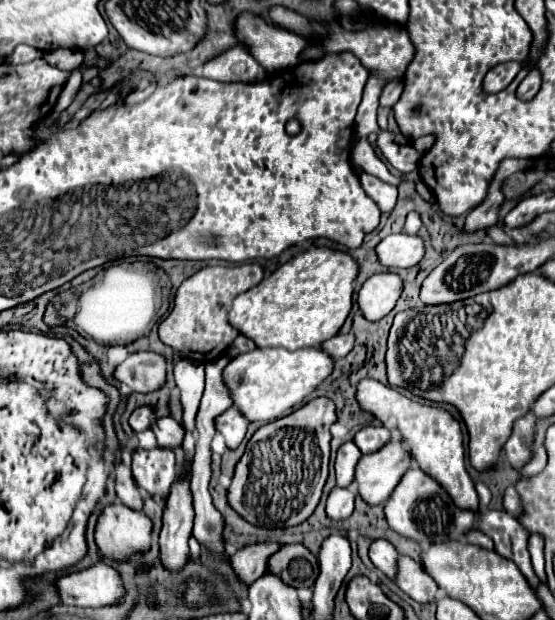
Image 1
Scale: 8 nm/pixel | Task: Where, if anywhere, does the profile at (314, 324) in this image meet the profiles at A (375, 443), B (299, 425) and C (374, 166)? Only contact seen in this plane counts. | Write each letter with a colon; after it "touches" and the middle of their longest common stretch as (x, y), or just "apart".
A: apart
B: apart
C: apart

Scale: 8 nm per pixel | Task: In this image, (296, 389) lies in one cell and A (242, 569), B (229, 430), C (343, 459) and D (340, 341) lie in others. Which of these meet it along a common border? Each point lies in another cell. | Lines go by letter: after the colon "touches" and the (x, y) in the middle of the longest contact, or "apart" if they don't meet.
A: apart
B: touches (241, 413)
C: apart
D: touches (327, 353)

